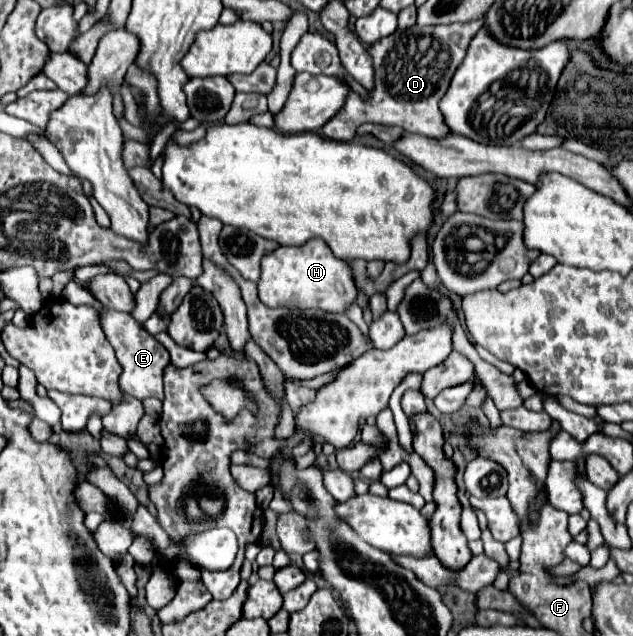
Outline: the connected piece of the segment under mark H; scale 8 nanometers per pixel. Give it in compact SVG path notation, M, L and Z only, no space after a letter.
M311 238L303 246L279 246L263 258L259 298L271 308L317 308L323 312L345 314L347 306L357 300L357 286L351 266L331 254L321 238Z

